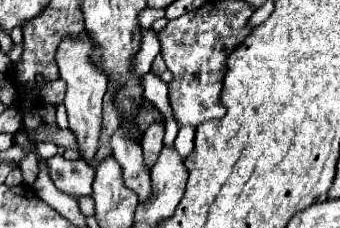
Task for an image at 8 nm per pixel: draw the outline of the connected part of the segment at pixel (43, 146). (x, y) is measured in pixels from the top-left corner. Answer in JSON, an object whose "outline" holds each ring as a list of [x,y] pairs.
{"outline":[[[38,141],[38,143],[34,143],[34,147],[36,147],[36,155],[40,159],[50,159],[50,157],[54,157],[58,153],[58,147],[54,143],[50,143],[50,141]]]}

